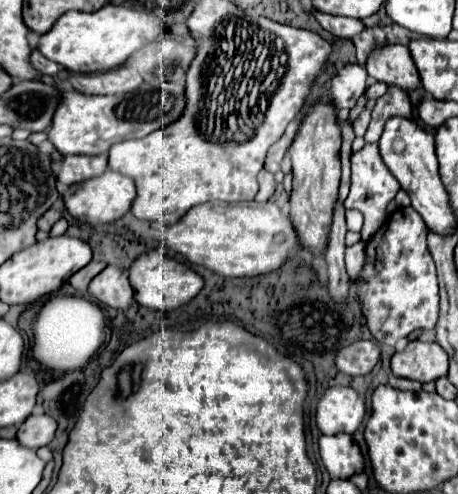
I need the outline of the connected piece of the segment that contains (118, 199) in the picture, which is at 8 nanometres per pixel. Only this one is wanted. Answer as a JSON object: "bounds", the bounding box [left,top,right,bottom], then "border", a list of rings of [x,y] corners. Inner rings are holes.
{"bounds":[64,172,136,224],"border":[[[104,172],[98,178],[90,178],[82,184],[74,184],[68,188],[68,192],[64,194],[64,204],[66,210],[72,218],[80,220],[80,222],[88,222],[88,224],[108,224],[108,222],[116,222],[120,220],[132,206],[132,200],[136,196],[136,188],[132,178],[118,174],[118,172]],[[88,216],[88,220],[86,220]]]}

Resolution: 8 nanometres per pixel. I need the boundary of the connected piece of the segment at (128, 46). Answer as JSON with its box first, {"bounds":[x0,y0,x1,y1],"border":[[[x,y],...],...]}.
{"bounds":[36,4,164,72],"border":[[[106,4],[96,12],[66,12],[40,36],[36,50],[70,72],[104,72],[126,62],[126,58],[164,32],[164,22],[150,12]]]}

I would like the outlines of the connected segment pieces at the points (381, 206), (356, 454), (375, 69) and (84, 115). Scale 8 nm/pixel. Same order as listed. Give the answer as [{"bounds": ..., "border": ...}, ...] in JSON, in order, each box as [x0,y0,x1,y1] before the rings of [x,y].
[{"bounds":[344,144,400,242],"border":[[[366,144],[360,152],[352,154],[352,186],[350,186],[348,198],[344,200],[344,206],[360,210],[364,214],[364,226],[360,230],[362,242],[368,242],[368,238],[384,224],[386,206],[394,200],[398,190],[400,190],[400,182],[394,178],[388,166],[384,166],[378,144]]]},{"bounds":[320,434,364,478],"border":[[[322,434],[320,456],[332,478],[350,478],[364,472],[362,450],[348,434]]]},{"bounds":[366,44,420,90],"border":[[[386,44],[374,50],[366,62],[368,74],[388,86],[398,86],[402,90],[416,90],[420,86],[420,74],[406,46]]]},{"bounds":[48,80,186,154],"border":[[[154,80],[144,82],[132,94],[88,96],[82,92],[64,92],[64,98],[54,114],[48,130],[50,142],[60,154],[106,154],[112,144],[128,138],[144,138],[150,132],[162,130],[176,122],[186,108],[184,84]]]}]

